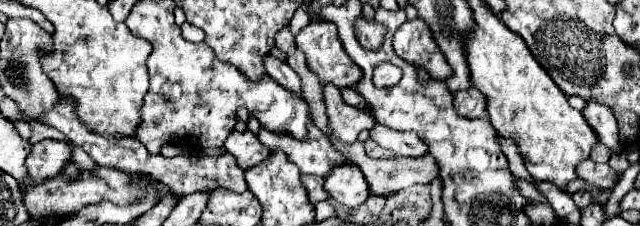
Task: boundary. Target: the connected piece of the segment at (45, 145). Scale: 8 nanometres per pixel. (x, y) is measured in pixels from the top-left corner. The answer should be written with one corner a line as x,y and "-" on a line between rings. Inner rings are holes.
43,139
35,145
31,145
31,153
27,155
25,167
27,167
27,179
19,183
19,191
25,195
27,185
43,183
65,167
65,163
71,159
71,145
63,141

